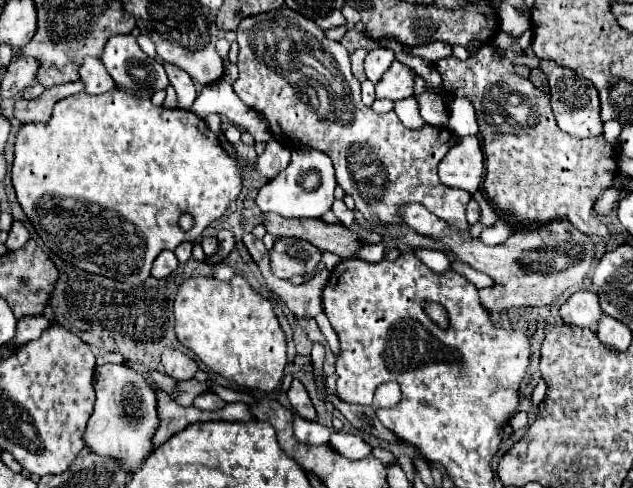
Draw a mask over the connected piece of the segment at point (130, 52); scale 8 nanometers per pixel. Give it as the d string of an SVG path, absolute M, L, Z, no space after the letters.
M113 35L101 61L119 87L159 91L169 85L163 65L147 57L133 35Z

